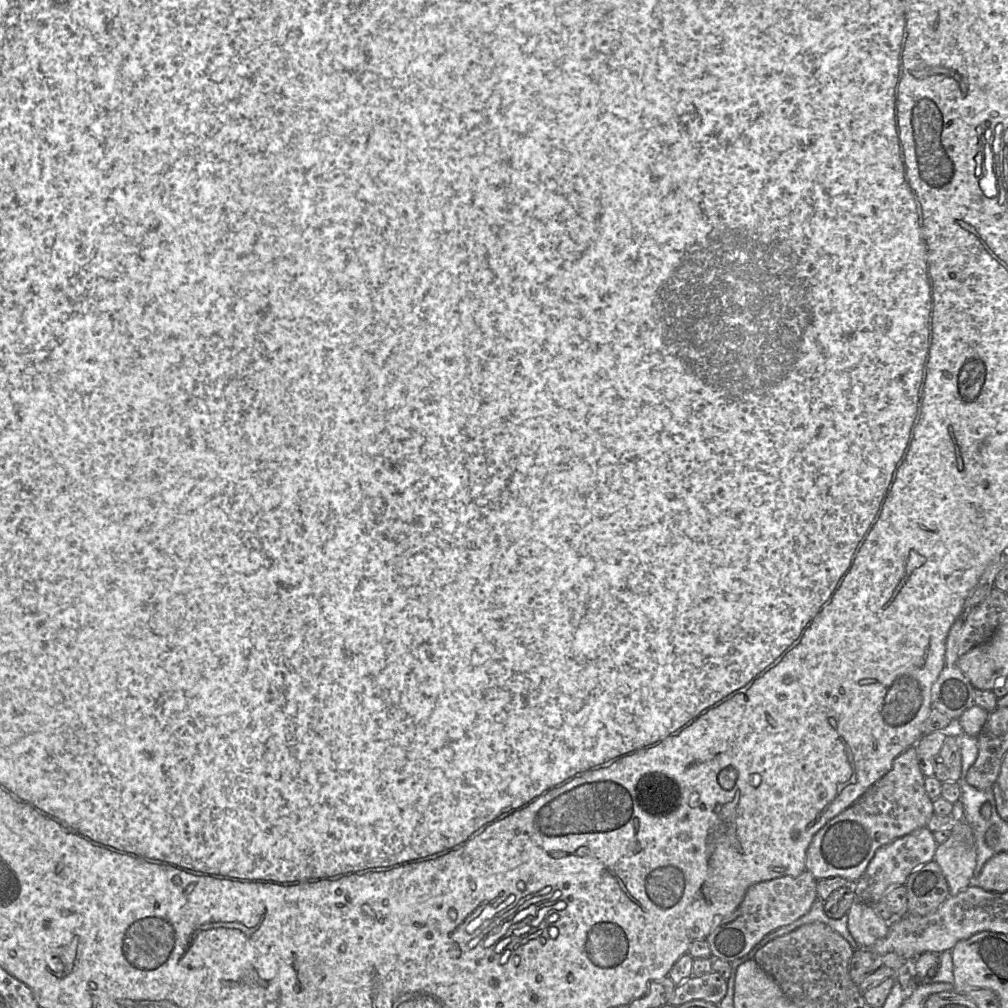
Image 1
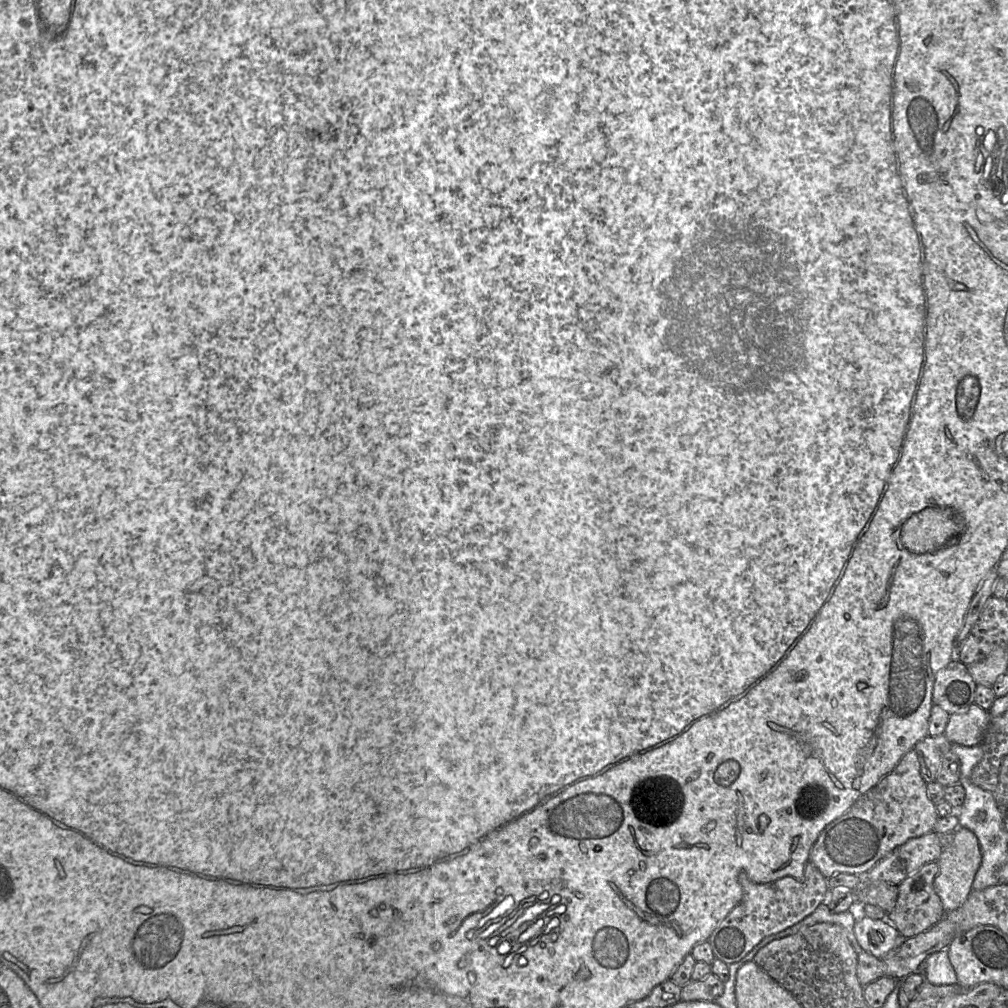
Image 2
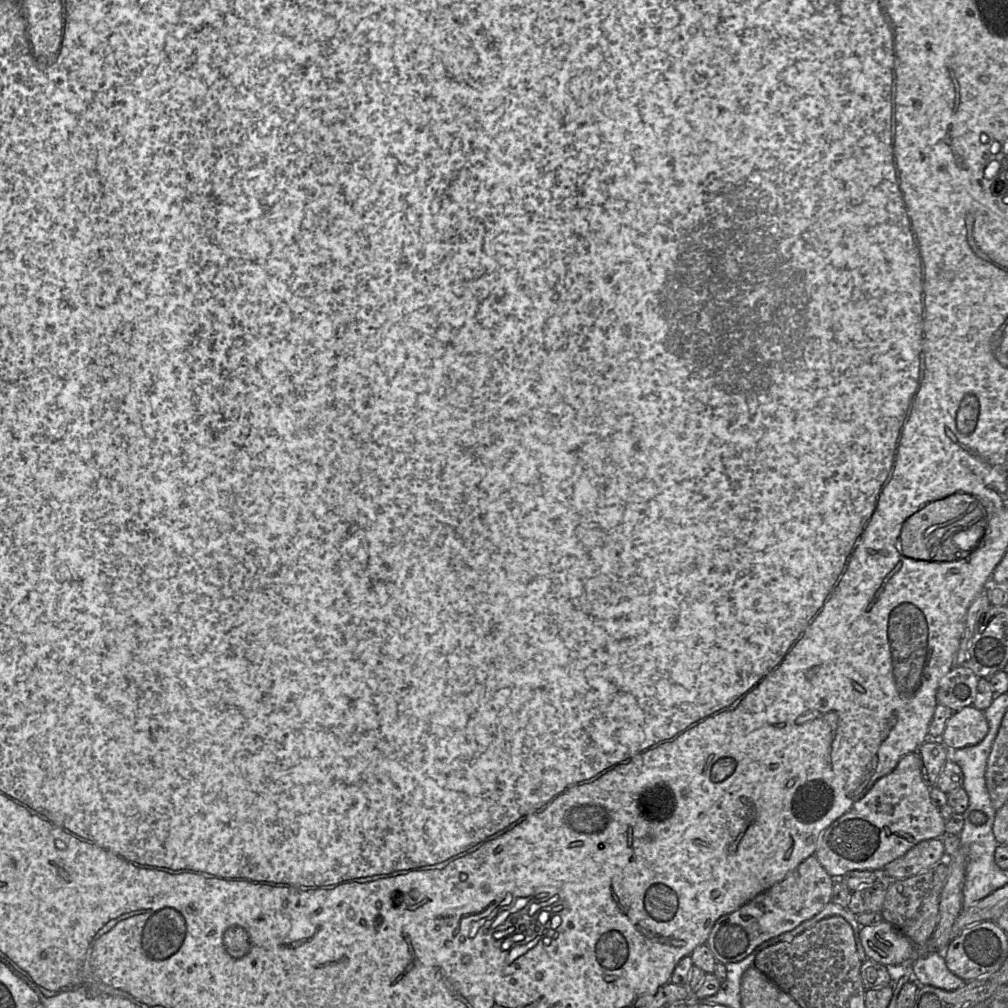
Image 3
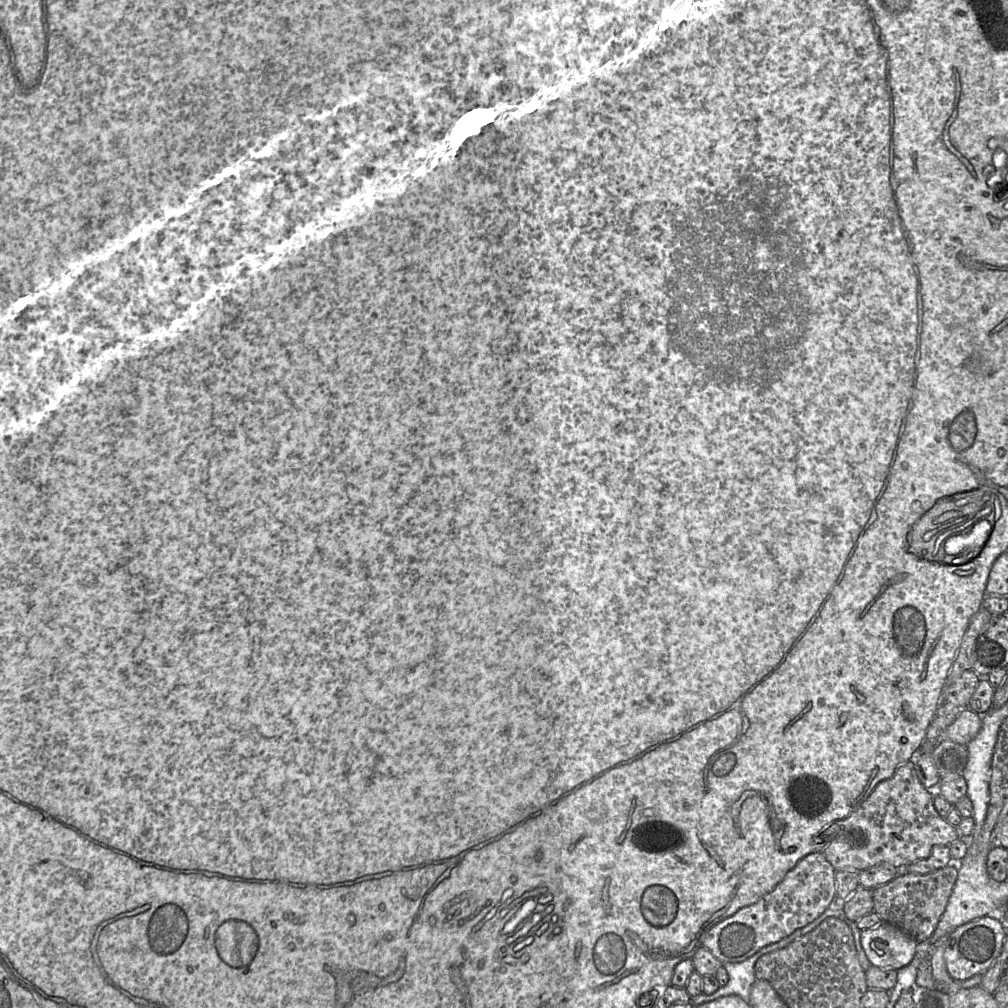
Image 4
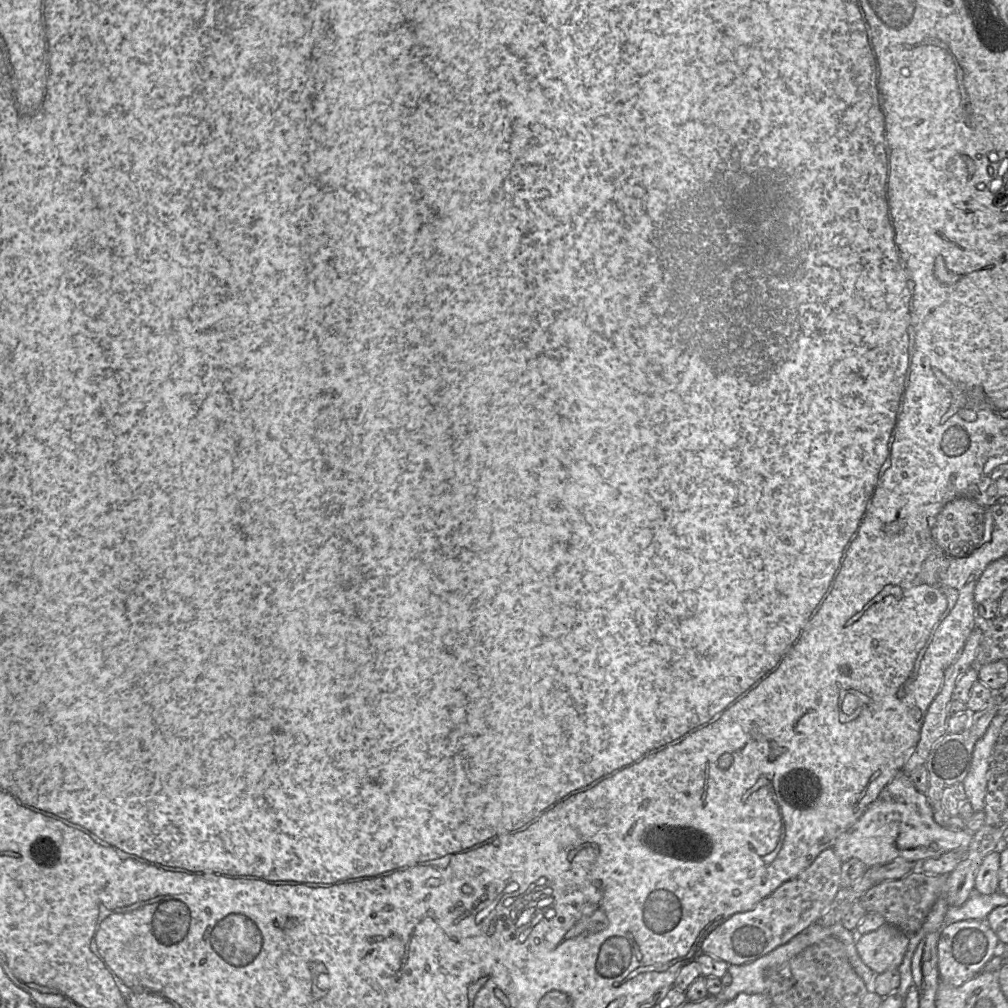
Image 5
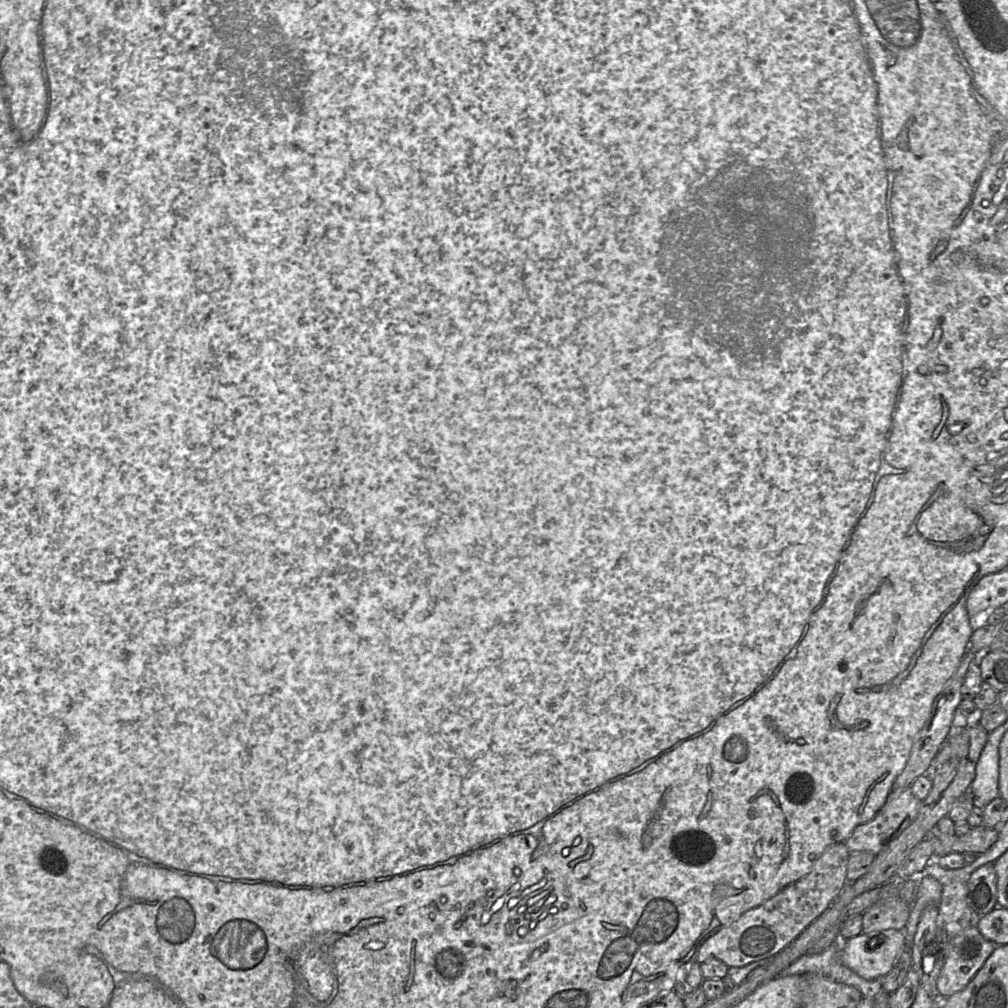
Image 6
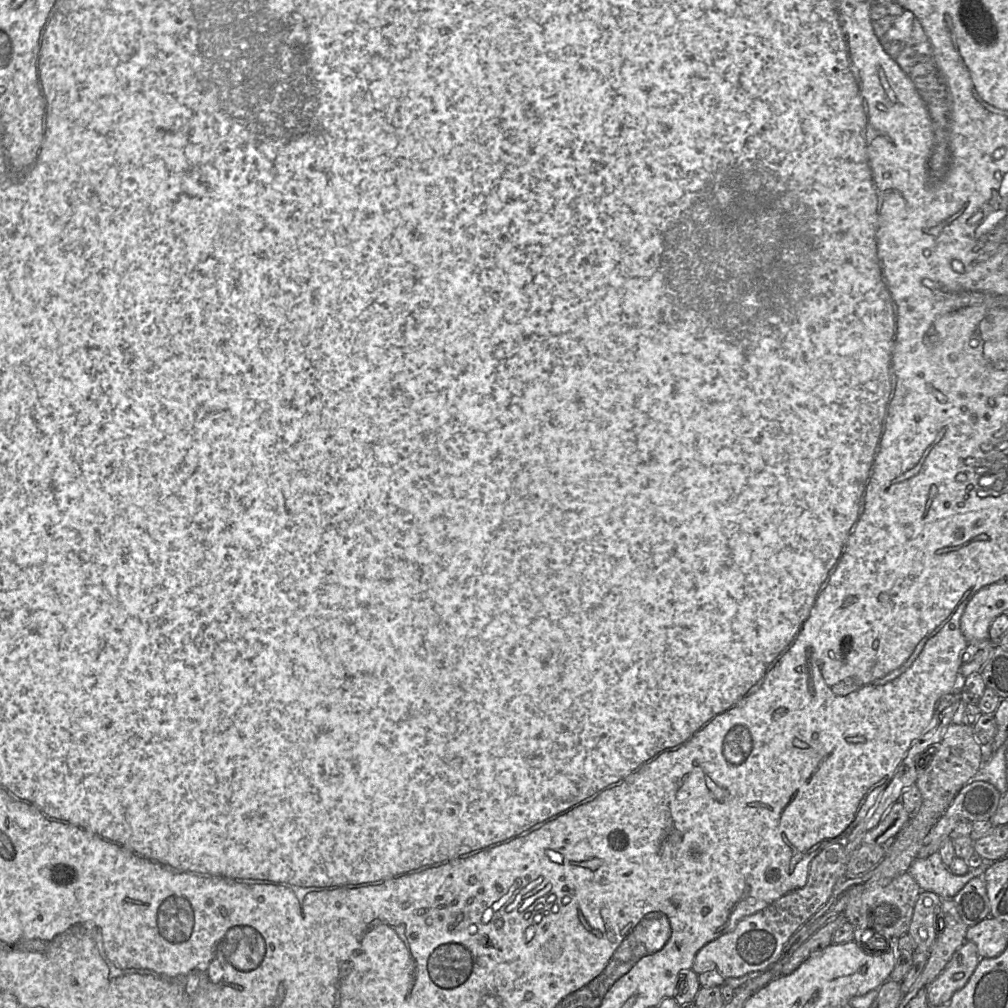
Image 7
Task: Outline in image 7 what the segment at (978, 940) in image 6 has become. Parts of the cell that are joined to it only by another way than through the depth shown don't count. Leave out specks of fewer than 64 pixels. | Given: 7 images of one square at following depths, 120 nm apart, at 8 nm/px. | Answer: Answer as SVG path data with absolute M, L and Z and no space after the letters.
M965 941L931 983L927 993L928 1006L948 1004L954 993L968 982L980 959L976 945Z

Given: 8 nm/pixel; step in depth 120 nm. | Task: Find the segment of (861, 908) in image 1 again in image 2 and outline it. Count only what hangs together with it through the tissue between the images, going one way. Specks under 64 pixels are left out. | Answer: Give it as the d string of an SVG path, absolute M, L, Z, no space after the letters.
M864 916L856 921L854 931L863 950L879 959L883 959L904 940L887 919L878 920Z

